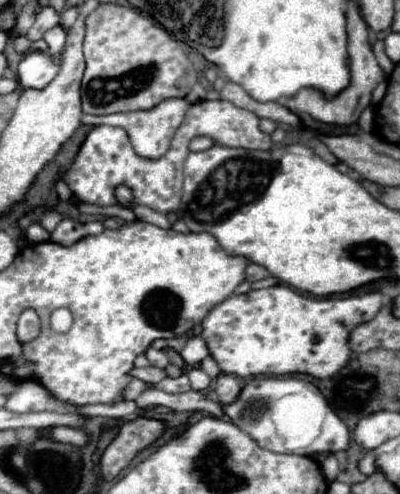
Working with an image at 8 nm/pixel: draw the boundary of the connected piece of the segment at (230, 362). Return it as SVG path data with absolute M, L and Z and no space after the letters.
M277 284L263 290L249 290L247 294L231 296L215 306L205 320L201 322L201 336L207 342L209 354L219 364L223 374L235 374L239 378L247 376L285 376L285 374L309 374L313 378L325 380L333 378L349 360L349 332L363 324L365 320L373 320L381 310L383 296L379 292L367 292L363 296L345 296L345 298L309 298L285 284Z

